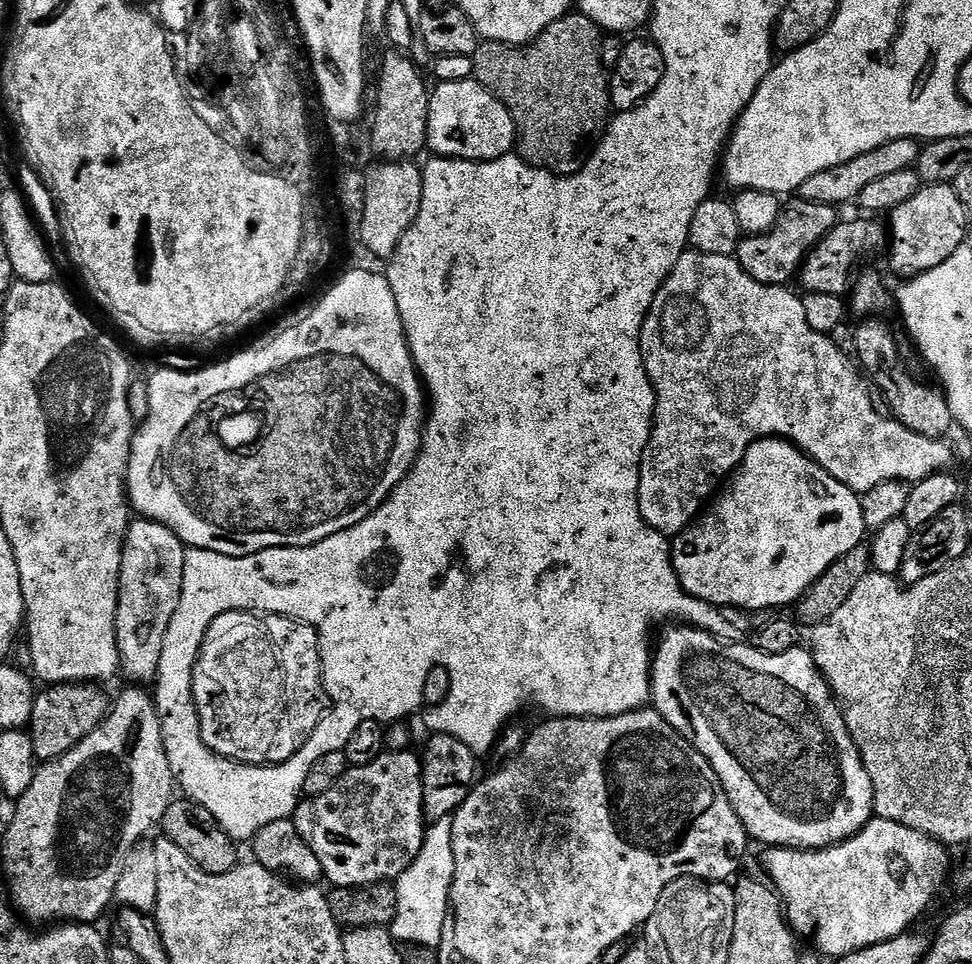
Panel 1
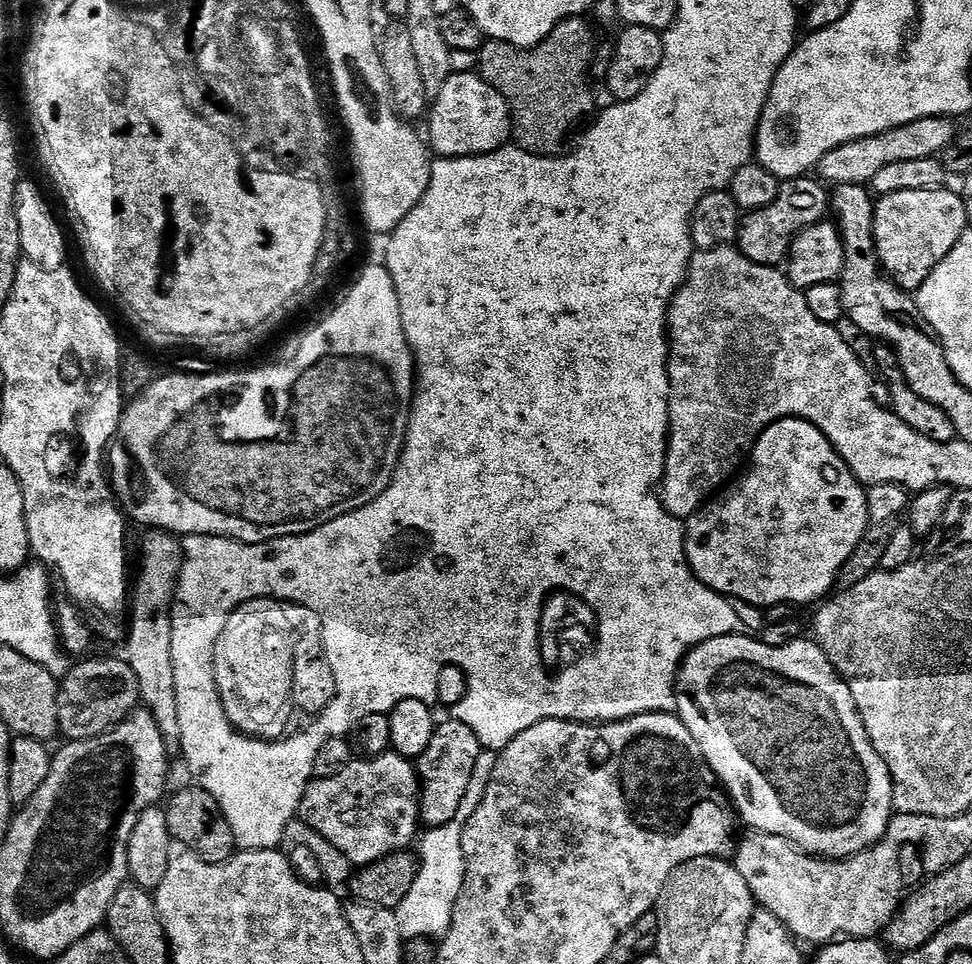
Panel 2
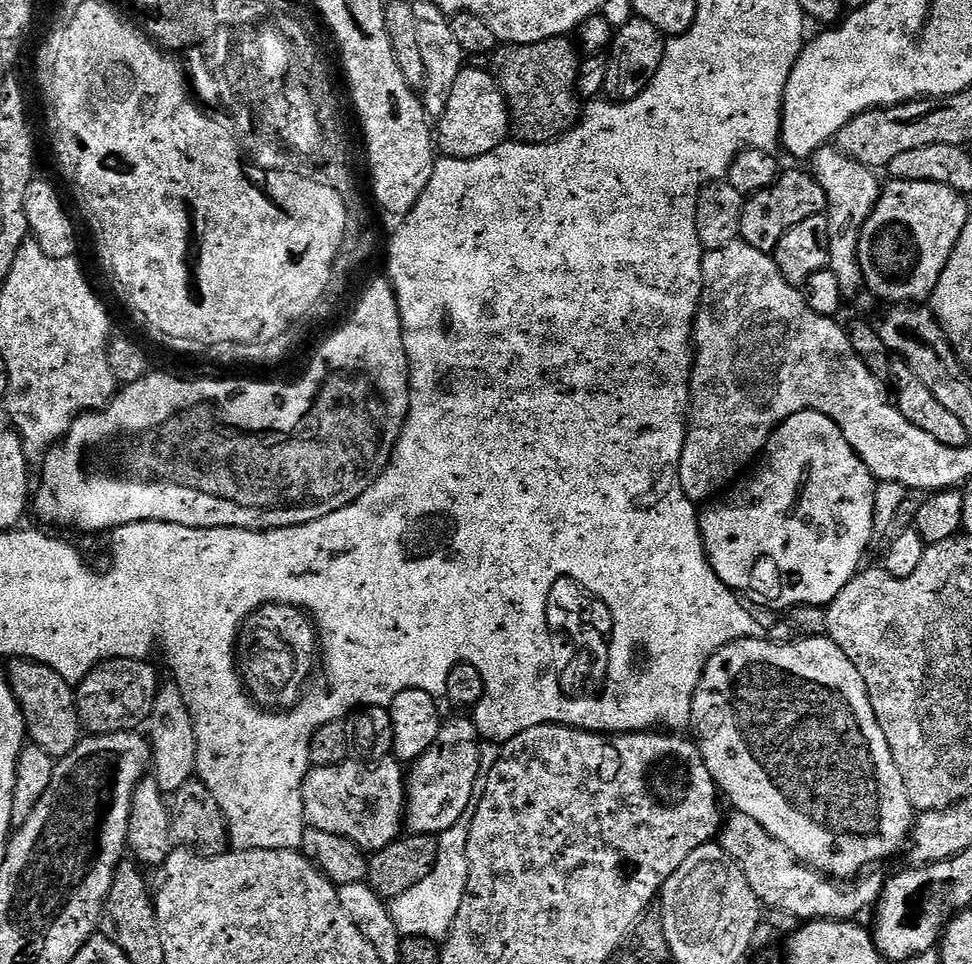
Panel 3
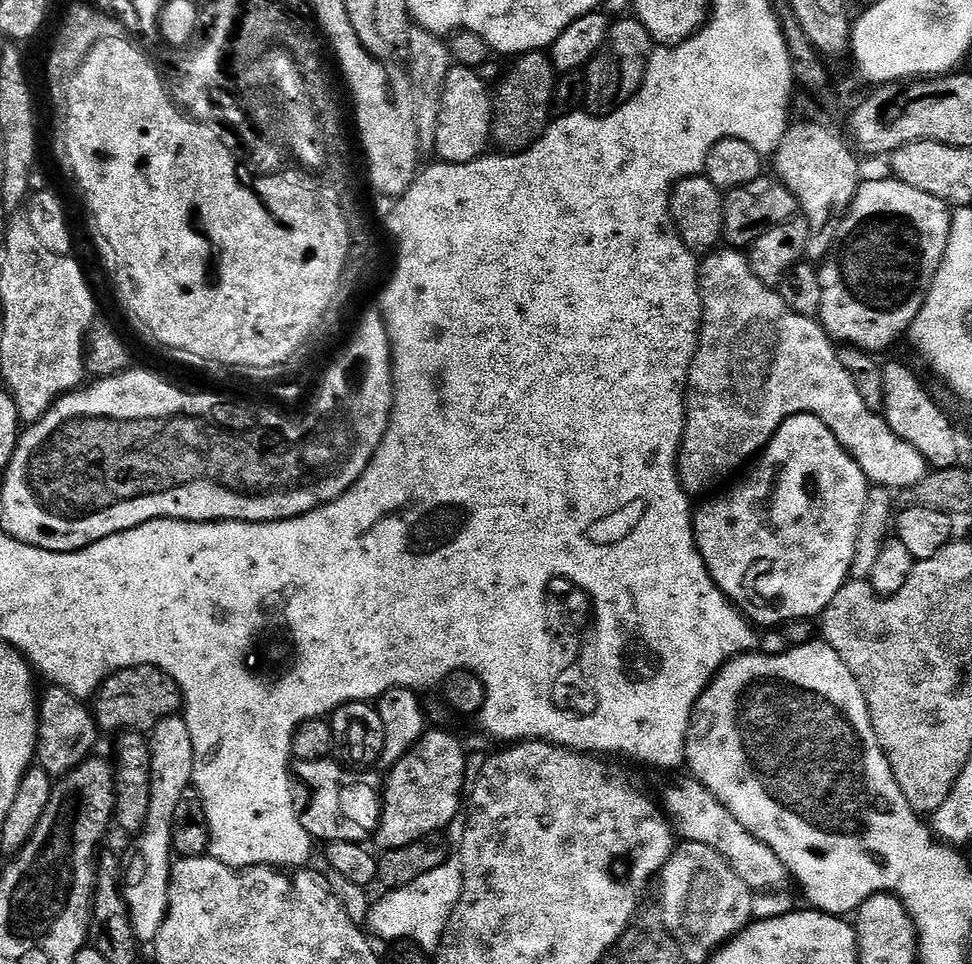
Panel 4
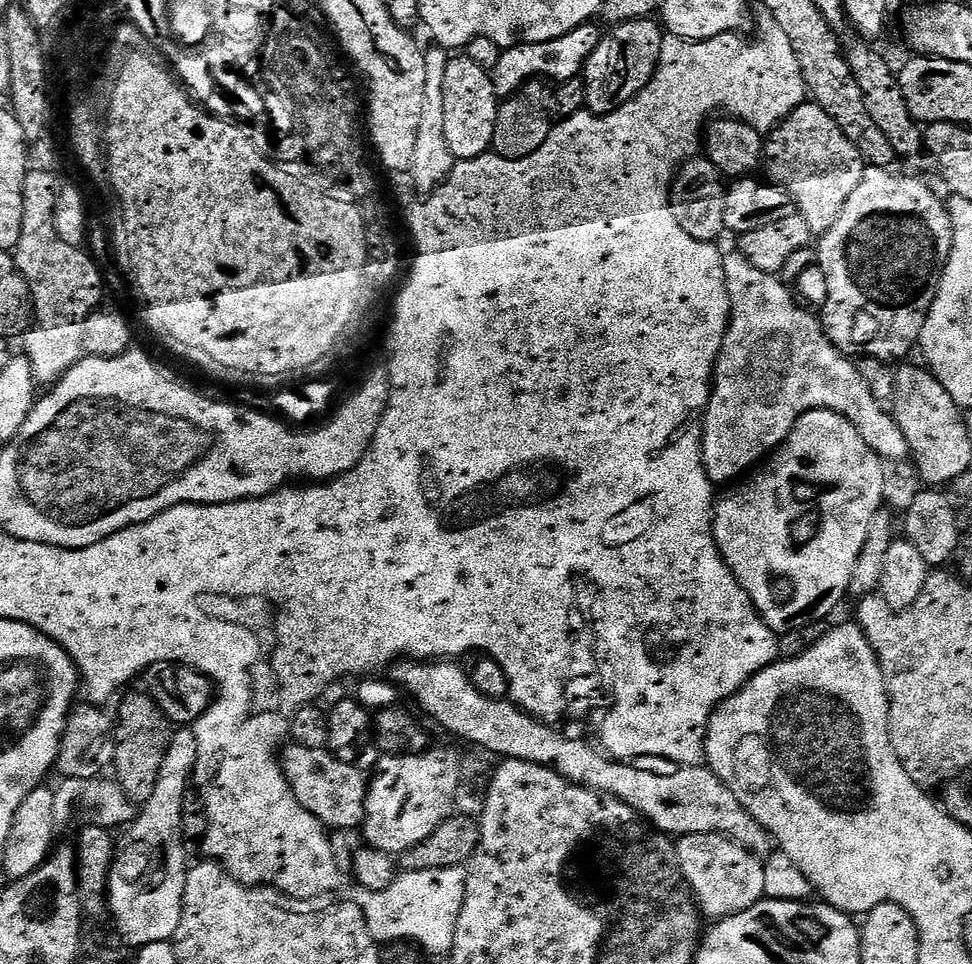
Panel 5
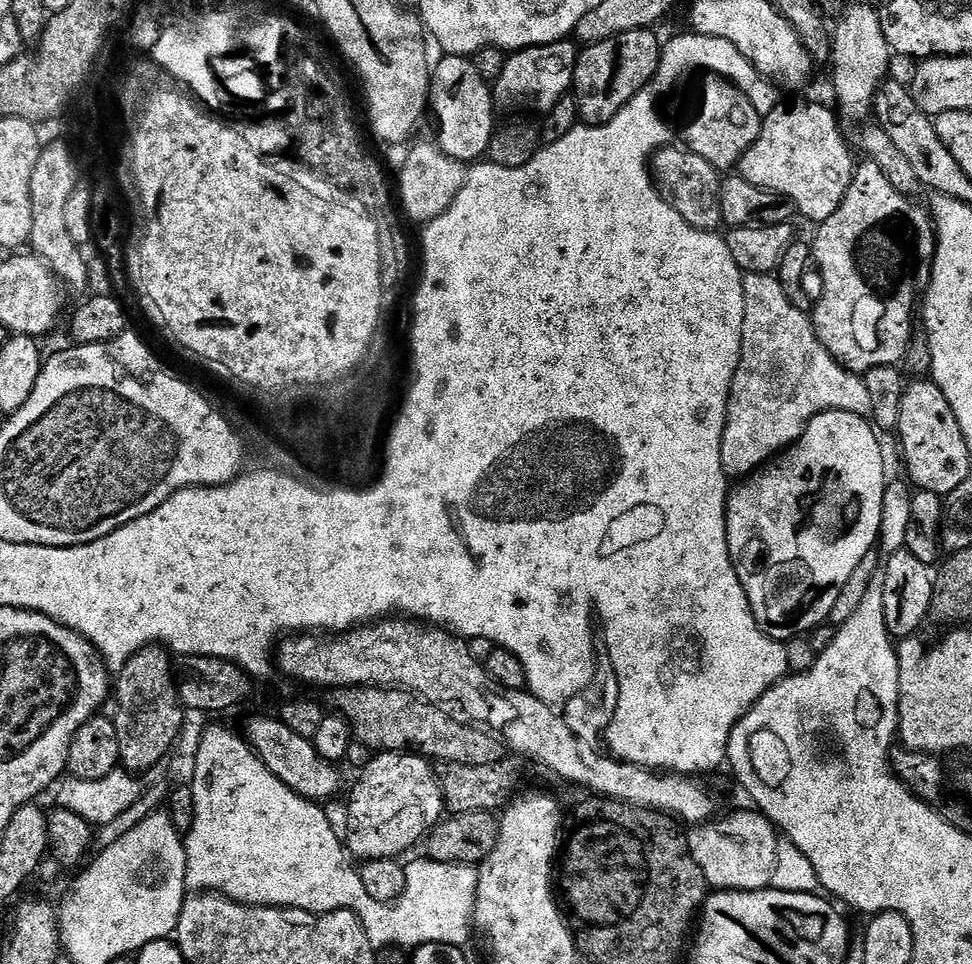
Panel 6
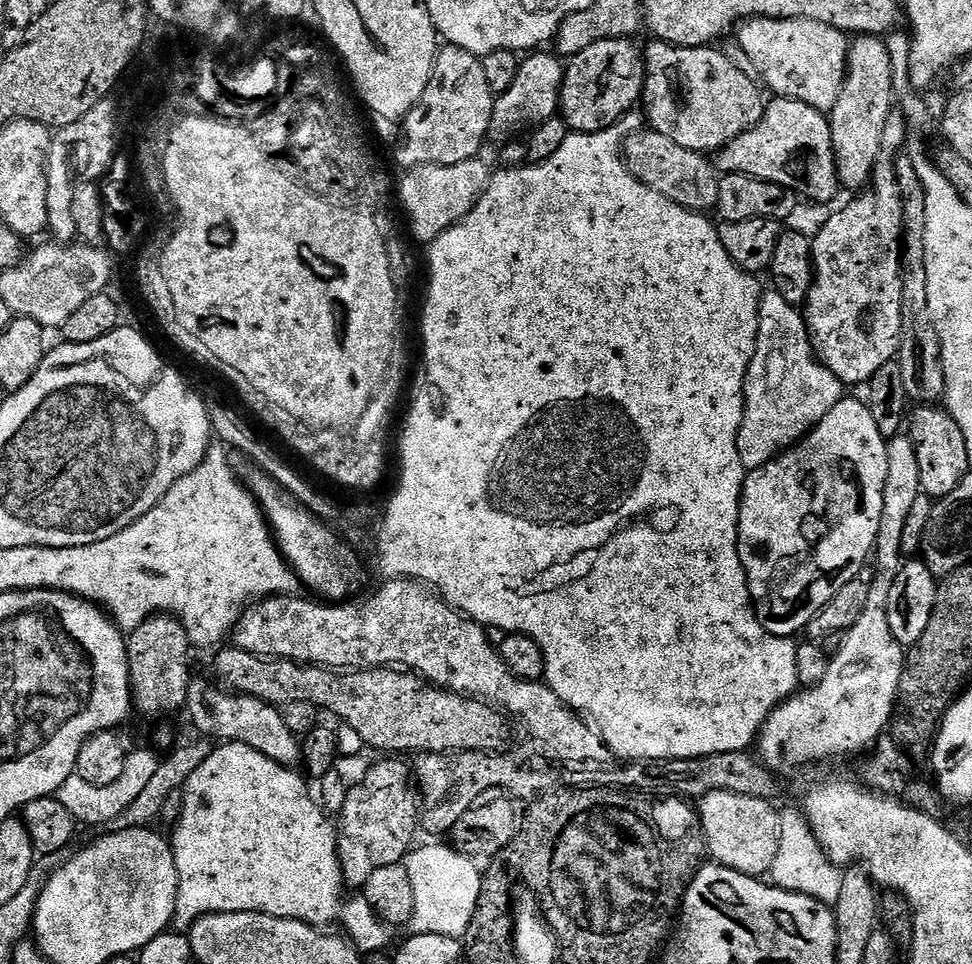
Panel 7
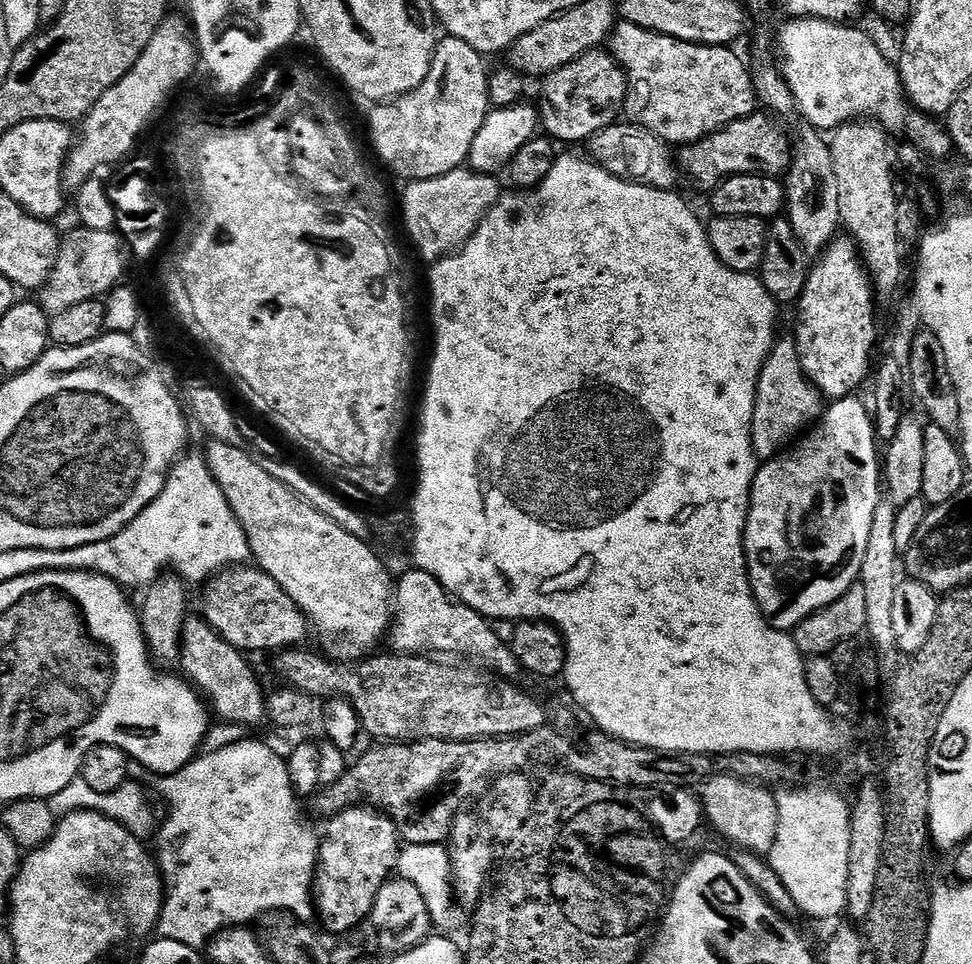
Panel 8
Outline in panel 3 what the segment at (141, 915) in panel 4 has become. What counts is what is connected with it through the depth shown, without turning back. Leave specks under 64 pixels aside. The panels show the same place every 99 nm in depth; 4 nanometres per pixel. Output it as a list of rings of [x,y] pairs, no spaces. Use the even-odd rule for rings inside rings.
[[[175,682],[161,683],[160,689],[156,691],[154,706],[148,715],[146,739],[152,745],[151,775],[165,794],[175,794],[187,780],[196,776],[198,742],[194,734],[194,722],[180,687]]]

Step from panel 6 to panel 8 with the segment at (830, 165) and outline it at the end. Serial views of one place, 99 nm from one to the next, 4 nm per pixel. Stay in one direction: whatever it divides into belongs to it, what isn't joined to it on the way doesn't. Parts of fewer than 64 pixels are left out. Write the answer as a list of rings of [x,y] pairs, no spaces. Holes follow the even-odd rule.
[[[764,110],[730,122],[722,130],[710,134],[693,144],[685,144],[678,152],[678,167],[700,188],[717,188],[726,178],[738,174],[783,177],[793,160],[793,141],[788,140],[784,128],[776,124],[777,117]]]

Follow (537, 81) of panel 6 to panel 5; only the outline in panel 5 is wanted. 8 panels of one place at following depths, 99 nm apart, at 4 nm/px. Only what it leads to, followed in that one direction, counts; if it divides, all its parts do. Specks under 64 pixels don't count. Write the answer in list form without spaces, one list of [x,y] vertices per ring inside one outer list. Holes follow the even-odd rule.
[[[599,23],[580,24],[574,30],[562,34],[562,38],[554,38],[550,42],[537,44],[519,43],[513,48],[505,48],[499,53],[496,65],[491,65],[490,75],[497,97],[507,98],[515,94],[522,85],[529,82],[544,81],[563,82],[577,79],[584,71],[584,63],[594,54],[602,35]]]

